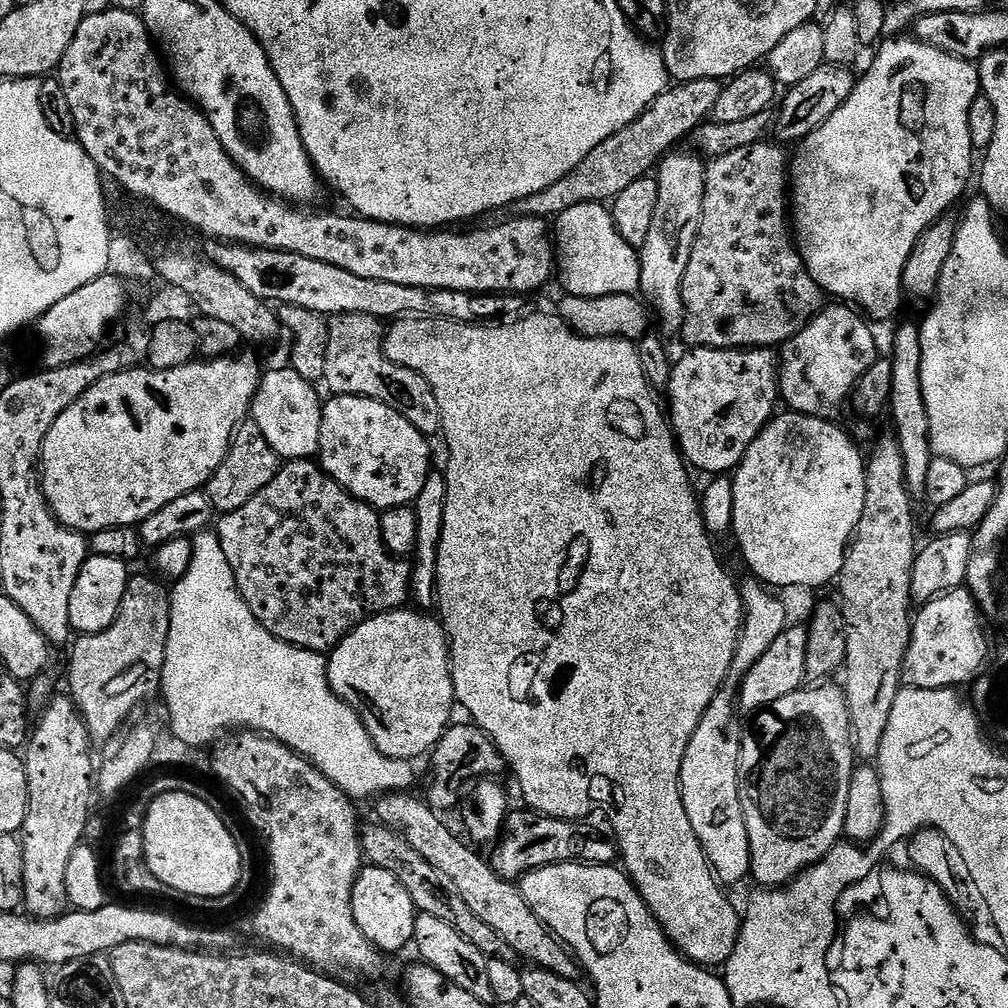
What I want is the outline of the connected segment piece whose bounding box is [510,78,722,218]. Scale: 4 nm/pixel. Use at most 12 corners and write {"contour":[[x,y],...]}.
{"contour":[[721,81],[673,83],[566,178],[511,204],[611,202],[711,117]]}

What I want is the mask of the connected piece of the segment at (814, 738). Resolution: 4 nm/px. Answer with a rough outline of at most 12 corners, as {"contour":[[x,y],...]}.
{"contour":[[802,686],[740,738],[751,879],[841,843],[858,757],[843,687]]}

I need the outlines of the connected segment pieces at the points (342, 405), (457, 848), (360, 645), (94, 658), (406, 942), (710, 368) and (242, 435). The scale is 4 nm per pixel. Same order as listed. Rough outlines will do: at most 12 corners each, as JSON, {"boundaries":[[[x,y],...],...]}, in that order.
{"boundaries":[[[365,396],[323,405],[318,463],[377,510],[415,505],[432,448]],[[407,791],[375,801],[521,961],[579,981],[567,946],[513,881]],[[369,616],[327,662],[374,746],[412,762],[449,727],[443,623]],[[133,575],[71,645],[67,691],[98,744],[161,691],[172,598]],[[390,870],[352,891],[358,930],[382,954],[412,944],[418,913]],[[698,348],[666,389],[693,469],[728,474],[777,415],[770,348]],[[256,421],[232,435],[208,479],[213,509],[246,506],[274,482],[282,458]]]}

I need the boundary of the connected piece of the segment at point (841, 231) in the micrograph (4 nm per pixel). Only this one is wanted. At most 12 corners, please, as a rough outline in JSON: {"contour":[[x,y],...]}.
{"contour":[[885,39],[790,160],[814,282],[873,321],[973,179],[980,69]]}

